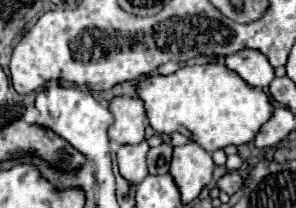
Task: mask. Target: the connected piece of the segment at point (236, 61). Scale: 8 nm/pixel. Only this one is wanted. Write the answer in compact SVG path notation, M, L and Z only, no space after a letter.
M244 48L244 50L228 56L226 66L230 70L234 70L236 74L240 74L254 88L264 88L266 90L270 86L272 78L276 78L272 64L258 50Z

